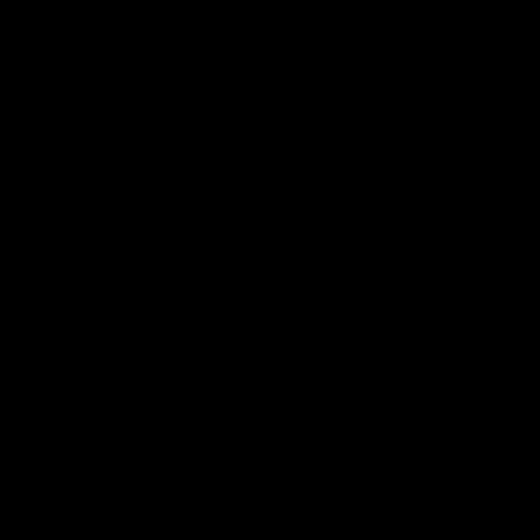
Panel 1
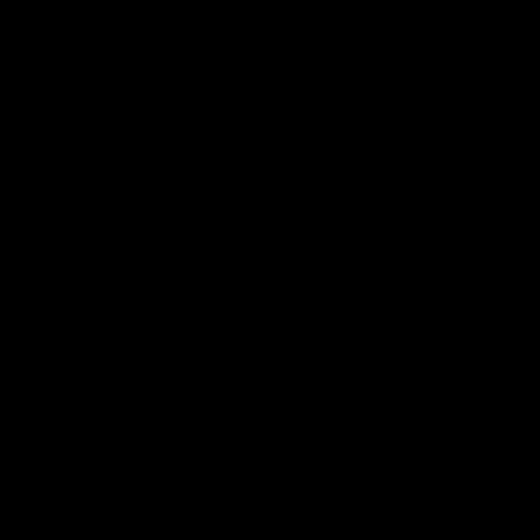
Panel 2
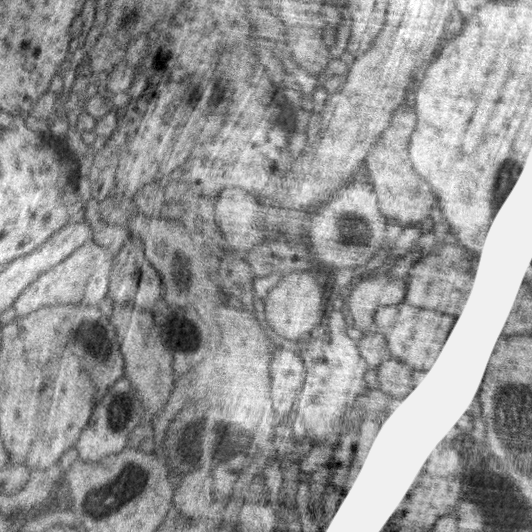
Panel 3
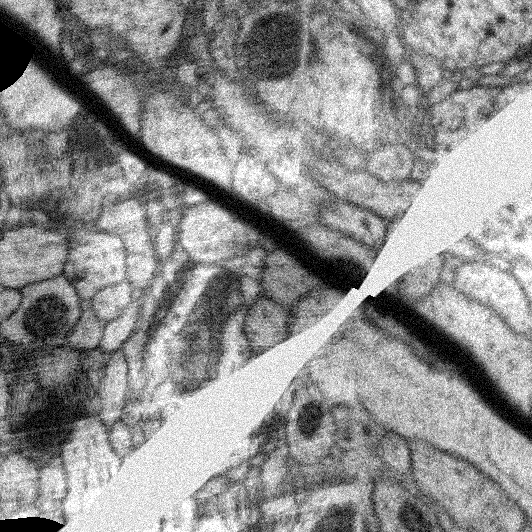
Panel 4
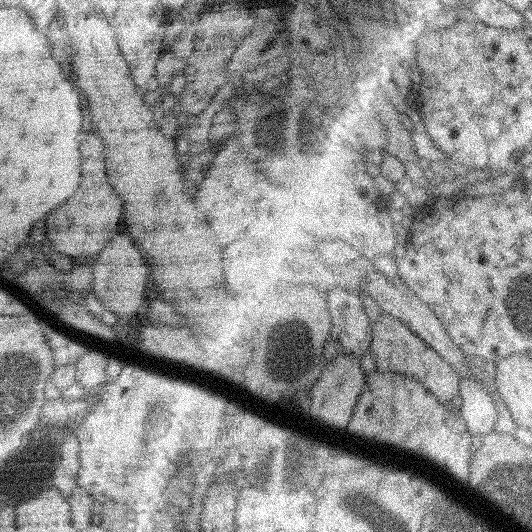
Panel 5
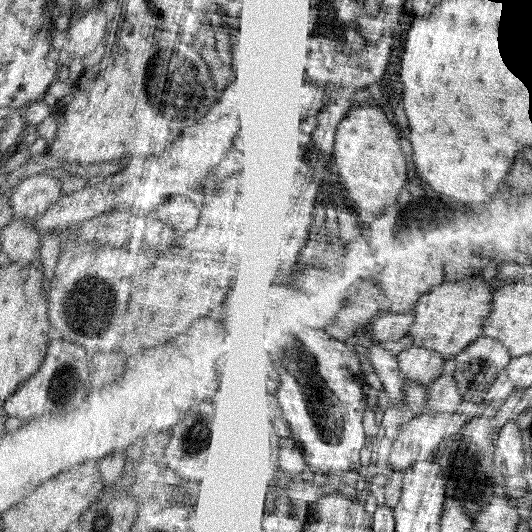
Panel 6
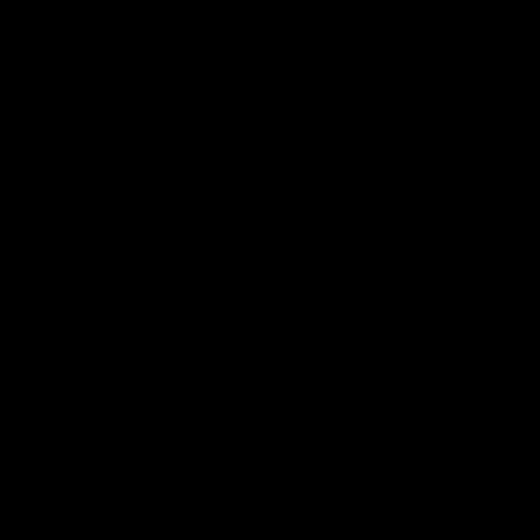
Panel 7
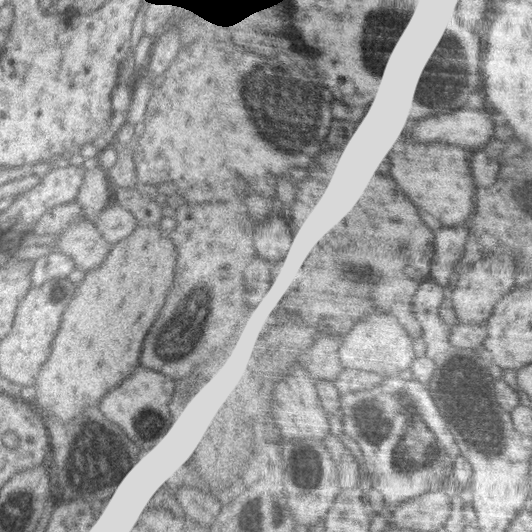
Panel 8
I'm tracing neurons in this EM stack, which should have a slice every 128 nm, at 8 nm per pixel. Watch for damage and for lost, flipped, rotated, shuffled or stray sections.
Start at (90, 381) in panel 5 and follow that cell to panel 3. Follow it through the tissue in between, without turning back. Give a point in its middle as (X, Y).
(397, 376)

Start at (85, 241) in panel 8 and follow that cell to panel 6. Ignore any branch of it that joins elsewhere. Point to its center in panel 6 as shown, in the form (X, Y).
(21, 242)

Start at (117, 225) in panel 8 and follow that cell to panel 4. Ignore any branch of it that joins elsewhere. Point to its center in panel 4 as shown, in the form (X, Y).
(390, 163)

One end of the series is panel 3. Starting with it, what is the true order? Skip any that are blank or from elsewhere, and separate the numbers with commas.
3, 5, 4, 6, 8

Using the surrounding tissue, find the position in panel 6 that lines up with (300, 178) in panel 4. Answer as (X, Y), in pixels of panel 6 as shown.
(132, 203)

